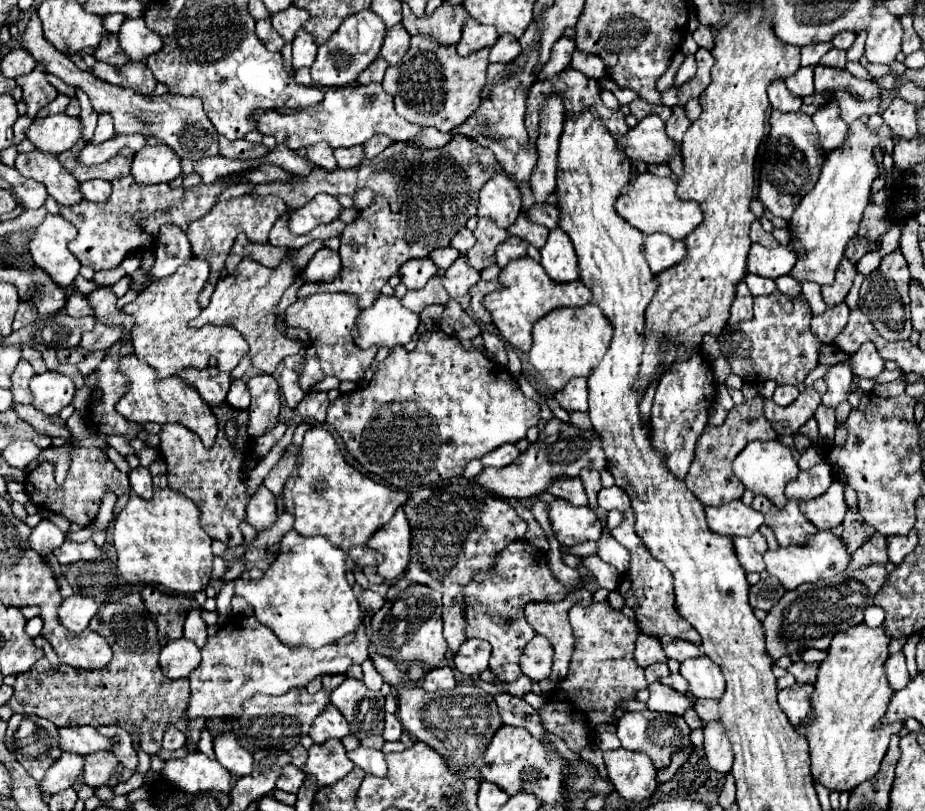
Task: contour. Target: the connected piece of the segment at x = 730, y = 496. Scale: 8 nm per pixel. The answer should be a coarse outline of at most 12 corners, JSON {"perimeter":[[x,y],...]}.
{"perimeter":[[762,396],[704,428],[686,484],[704,506],[740,500],[734,458],[774,440]]}

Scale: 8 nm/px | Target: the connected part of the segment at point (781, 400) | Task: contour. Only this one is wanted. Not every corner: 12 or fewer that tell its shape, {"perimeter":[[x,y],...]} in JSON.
{"perimeter":[[778,386],[772,400],[788,406],[798,398],[796,386]]}

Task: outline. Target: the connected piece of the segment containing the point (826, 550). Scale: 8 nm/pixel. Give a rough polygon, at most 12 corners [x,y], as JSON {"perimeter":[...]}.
{"perimeter":[[832,532],[768,550],[764,562],[786,590],[840,574],[846,546]]}

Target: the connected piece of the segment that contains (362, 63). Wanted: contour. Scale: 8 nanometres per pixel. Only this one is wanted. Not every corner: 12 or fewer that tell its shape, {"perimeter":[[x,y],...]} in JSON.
{"perimeter":[[348,16],[318,48],[314,84],[340,88],[376,60],[386,26]]}

